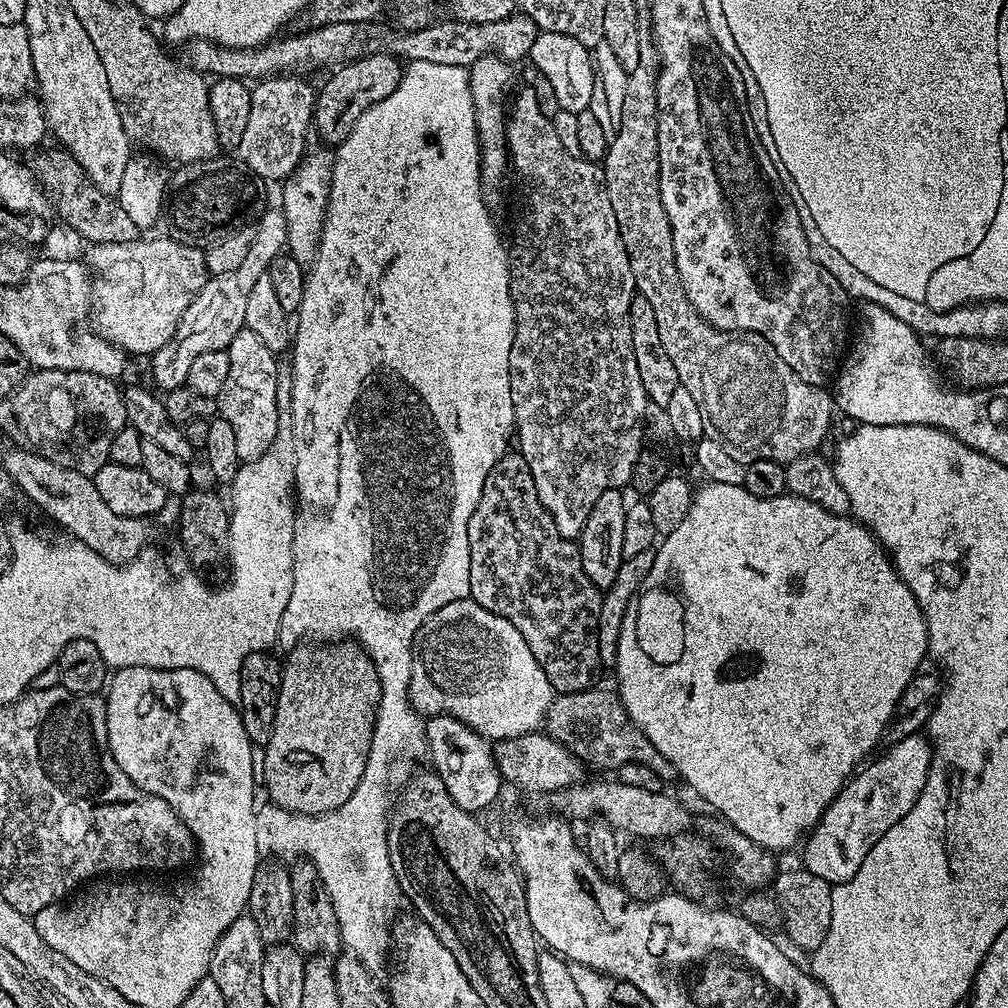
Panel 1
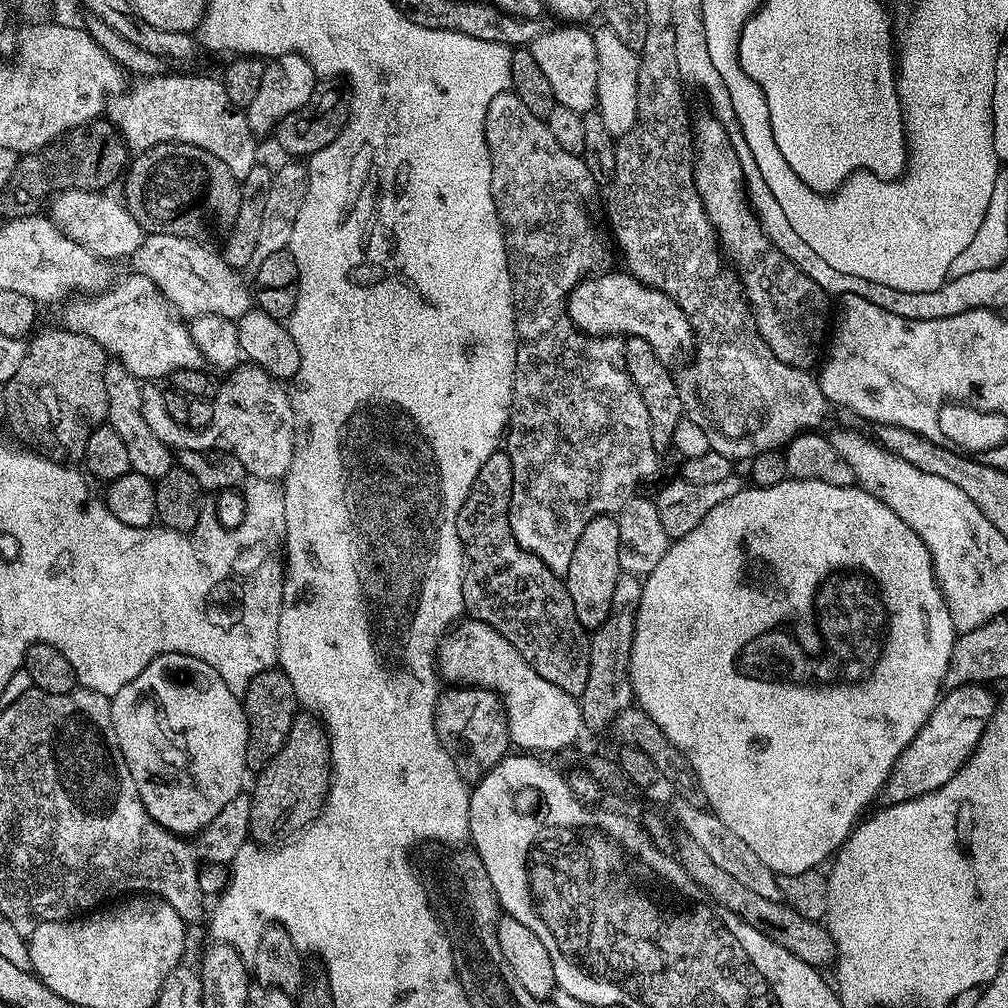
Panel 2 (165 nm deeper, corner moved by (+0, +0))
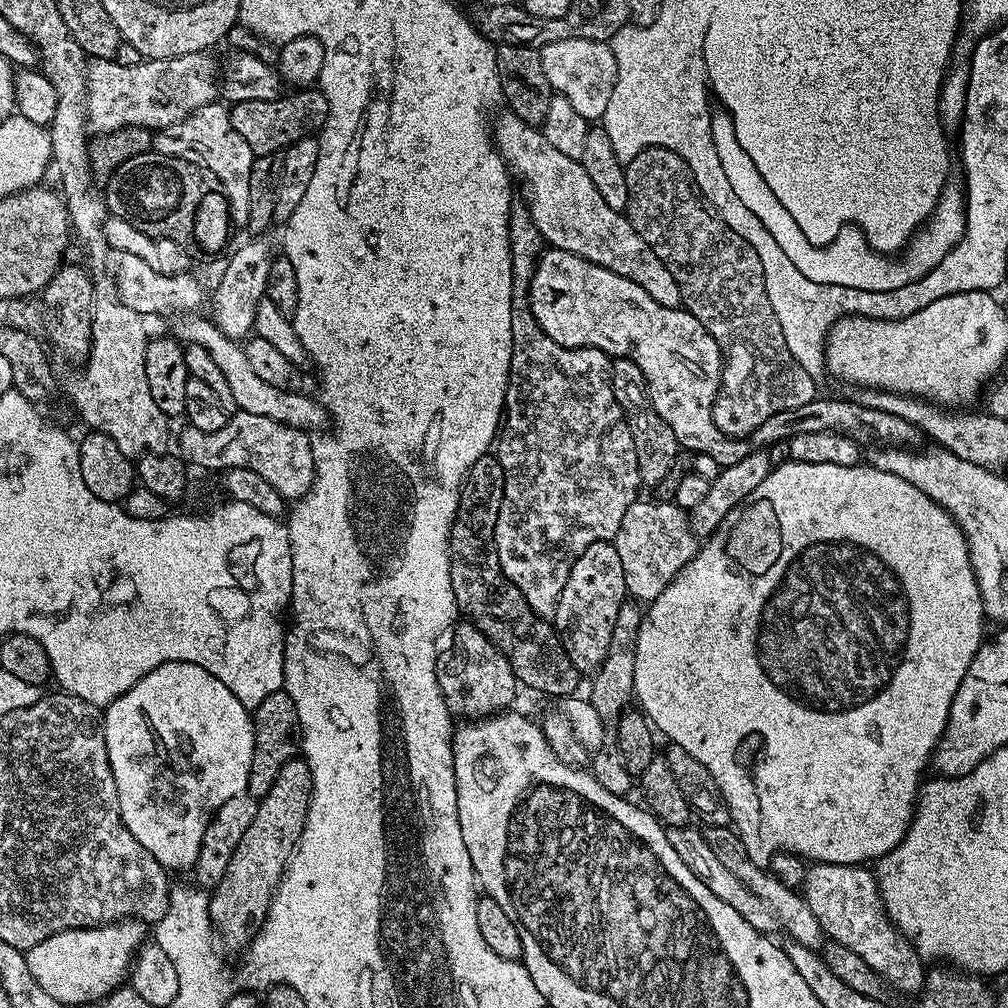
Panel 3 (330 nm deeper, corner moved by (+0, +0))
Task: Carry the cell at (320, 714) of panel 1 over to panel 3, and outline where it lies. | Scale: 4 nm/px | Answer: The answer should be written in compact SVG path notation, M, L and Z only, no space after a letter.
M297 758L282 766L274 786L270 786L270 794L255 805L256 813L248 828L242 831L242 839L236 844L226 874L211 889L208 898L208 919L211 927L220 931L226 947L247 949L256 929L263 926L276 890L288 871L292 853L302 838L311 801L310 766L307 760Z

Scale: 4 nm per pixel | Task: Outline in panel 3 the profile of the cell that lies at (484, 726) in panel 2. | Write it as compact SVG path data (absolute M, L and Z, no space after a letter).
M460 622L450 633L448 649L441 652L436 663L438 686L444 695L444 705L453 717L483 718L495 716L513 707L518 681L510 662L471 622Z

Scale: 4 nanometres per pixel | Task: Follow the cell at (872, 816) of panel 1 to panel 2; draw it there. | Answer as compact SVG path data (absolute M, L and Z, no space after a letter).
M963 684L949 688L943 693L942 702L937 702L930 718L914 734L910 746L898 754L894 766L884 783L883 799L890 804L910 802L910 798L922 798L938 786L946 786L958 770L974 754L990 718L996 713L997 697L988 693L982 684Z

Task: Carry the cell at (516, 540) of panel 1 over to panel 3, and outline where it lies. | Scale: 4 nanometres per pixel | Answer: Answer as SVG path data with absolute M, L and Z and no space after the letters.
M495 455L478 458L464 475L460 501L448 539L450 582L454 586L457 609L510 662L517 681L536 692L567 698L577 691L582 674L570 662L555 627L545 617L536 616L526 598L504 577L496 553L498 510L502 506L504 471Z

